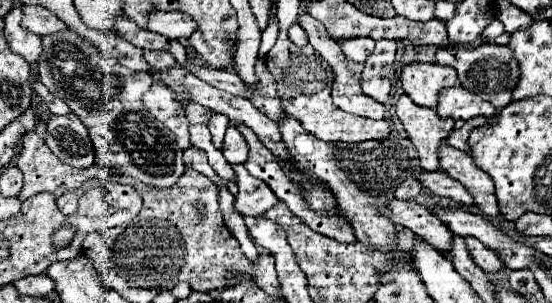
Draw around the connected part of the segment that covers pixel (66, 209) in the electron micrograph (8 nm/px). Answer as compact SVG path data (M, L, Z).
M85 186L75 190L75 192L65 192L61 198L57 198L57 206L63 214L73 214L77 210L77 200L81 198L81 194L85 194Z

